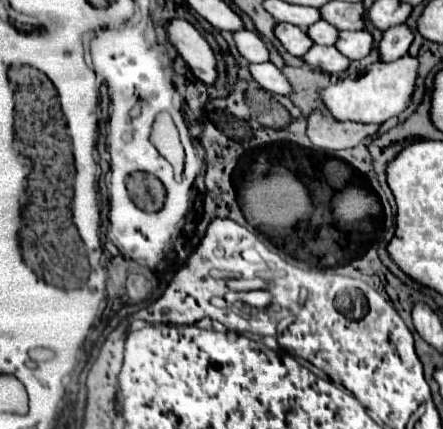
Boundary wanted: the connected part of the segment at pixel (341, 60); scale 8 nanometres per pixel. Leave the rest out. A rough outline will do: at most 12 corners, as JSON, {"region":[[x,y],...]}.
{"region":[[312,46],[302,60],[330,74],[344,72],[350,60],[334,46]]}

